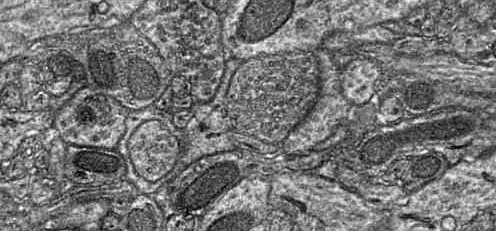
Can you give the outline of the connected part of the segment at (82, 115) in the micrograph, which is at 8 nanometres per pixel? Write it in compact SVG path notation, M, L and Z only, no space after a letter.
M86 85L58 109L54 116L53 126L58 130L59 137L66 145L116 150L125 133L125 120L129 112L113 97L99 93Z

